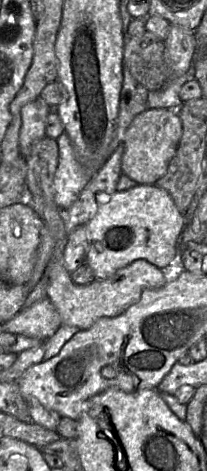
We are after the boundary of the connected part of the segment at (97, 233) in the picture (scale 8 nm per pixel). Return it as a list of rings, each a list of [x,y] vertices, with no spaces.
[[[155,184],[137,185],[136,187],[133,187],[126,191],[116,191],[115,193],[113,193],[112,196],[106,196],[102,198],[99,203],[97,213],[86,224],[88,234],[88,251],[84,263],[86,263],[92,269],[96,280],[107,279],[119,269],[122,269],[130,263],[140,259],[147,260],[148,262],[152,263],[153,265],[157,266],[162,270],[172,271],[173,268],[177,266],[177,263],[179,264],[179,238],[184,228],[184,224],[185,215],[181,211],[179,211],[170,194],[166,190],[158,187]]]

